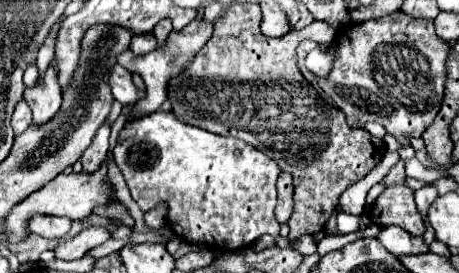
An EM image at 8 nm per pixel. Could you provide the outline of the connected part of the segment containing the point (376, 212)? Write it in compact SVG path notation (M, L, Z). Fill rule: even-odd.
M398 160L388 176L382 180L386 190L378 196L378 200L370 206L368 216L370 222L378 226L390 226L396 224L410 232L412 236L422 236L426 226L424 220L414 204L414 192L404 186L404 160Z

